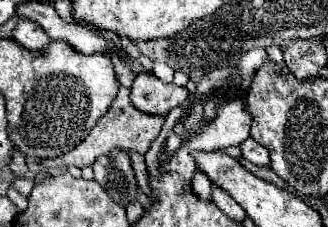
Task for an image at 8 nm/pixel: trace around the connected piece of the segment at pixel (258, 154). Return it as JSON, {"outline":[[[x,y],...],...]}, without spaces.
{"outline":[[[253,138],[245,140],[241,144],[241,152],[243,152],[243,158],[247,158],[249,162],[253,162],[257,166],[269,166],[269,152],[257,140],[253,140]]]}

